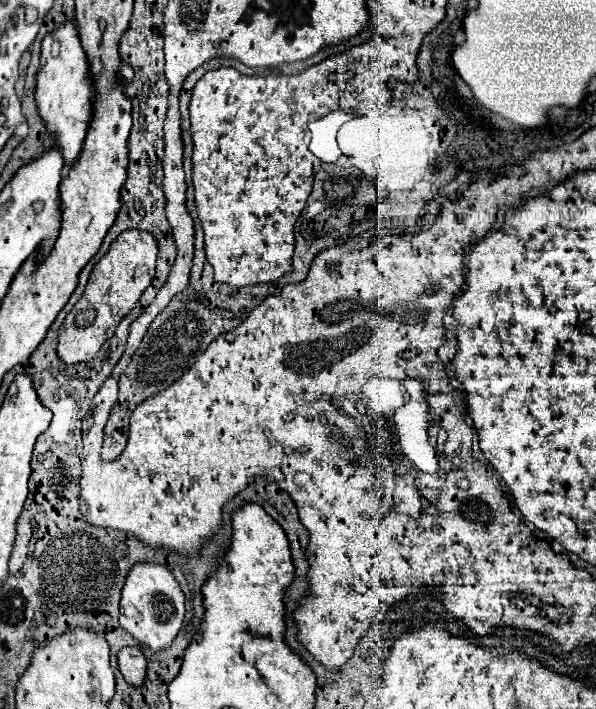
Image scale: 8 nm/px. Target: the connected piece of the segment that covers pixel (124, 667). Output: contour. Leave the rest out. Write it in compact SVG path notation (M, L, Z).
M124 647L118 653L118 669L130 685L142 685L146 675L146 659L138 647Z

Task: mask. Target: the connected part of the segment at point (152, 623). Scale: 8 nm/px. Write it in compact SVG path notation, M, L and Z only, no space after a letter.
M136 563L128 571L120 599L120 625L152 651L166 649L178 635L184 619L184 593L168 567L158 563Z

